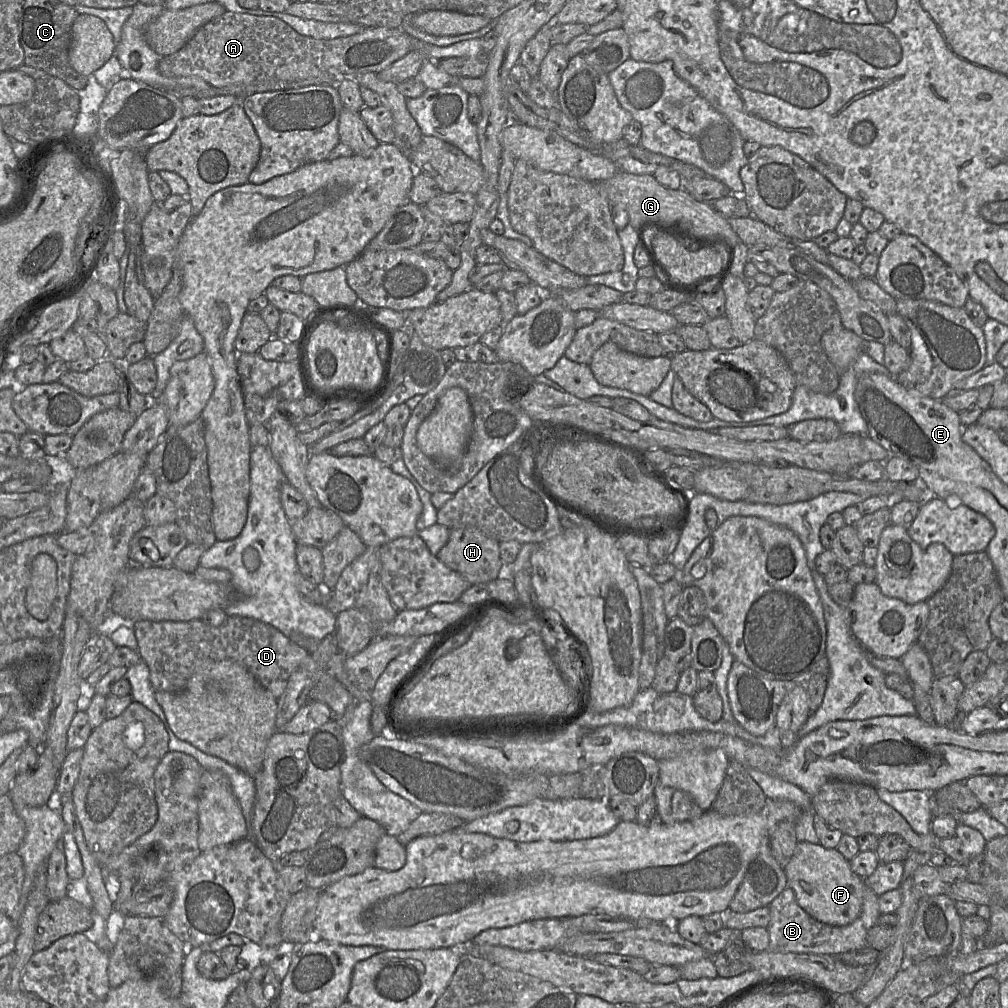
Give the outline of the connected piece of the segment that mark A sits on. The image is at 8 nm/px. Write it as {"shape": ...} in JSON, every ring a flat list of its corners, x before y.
{"shape":[[226,11,201,26,177,52,161,58,158,69,168,78,195,76,214,87,251,84,263,80,297,81,323,73,334,76,354,76,358,73,378,73,415,48,415,38,401,28,365,27,359,33,334,39,315,39,299,34,289,24,274,16,256,16]]}

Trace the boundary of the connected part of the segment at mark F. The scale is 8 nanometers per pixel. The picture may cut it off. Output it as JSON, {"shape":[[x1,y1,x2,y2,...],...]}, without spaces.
{"shape":[[798,842,784,869,787,886,795,892,798,904,813,918,831,926,844,926,860,915,865,880,852,871,850,862,837,849]]}

